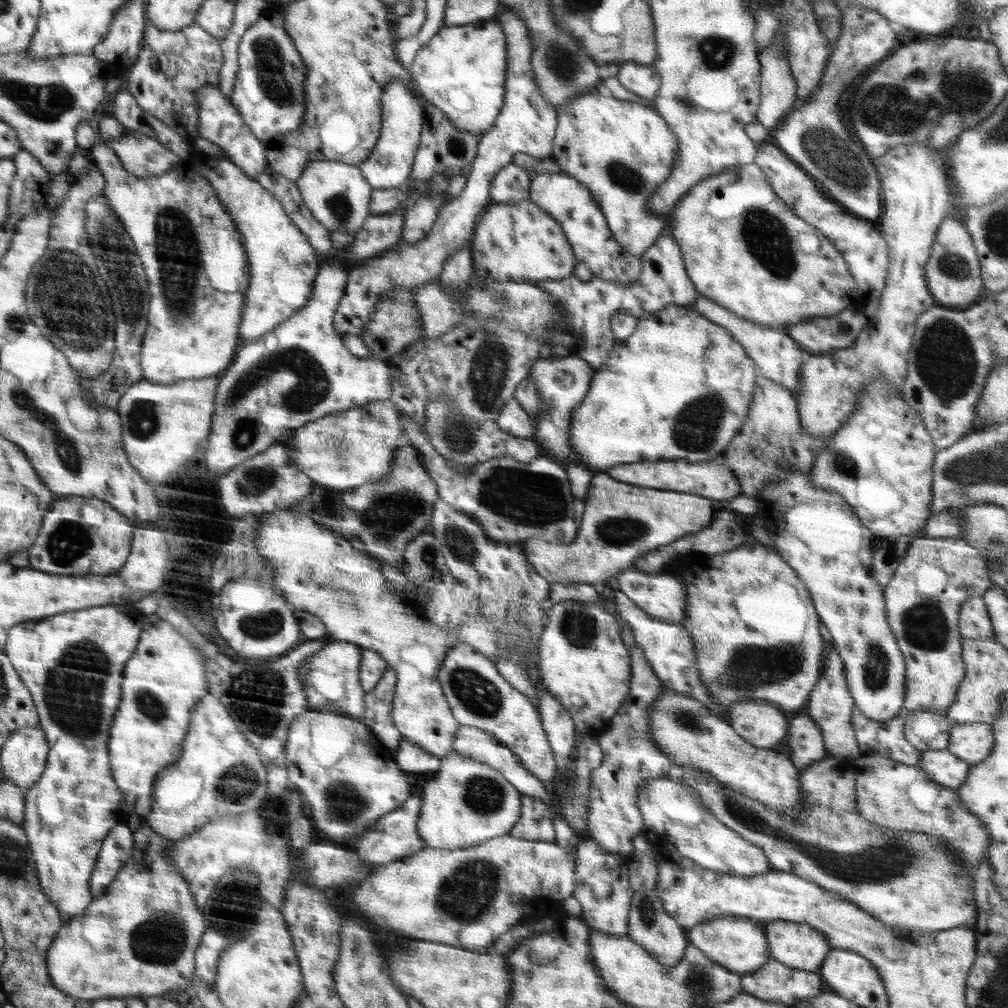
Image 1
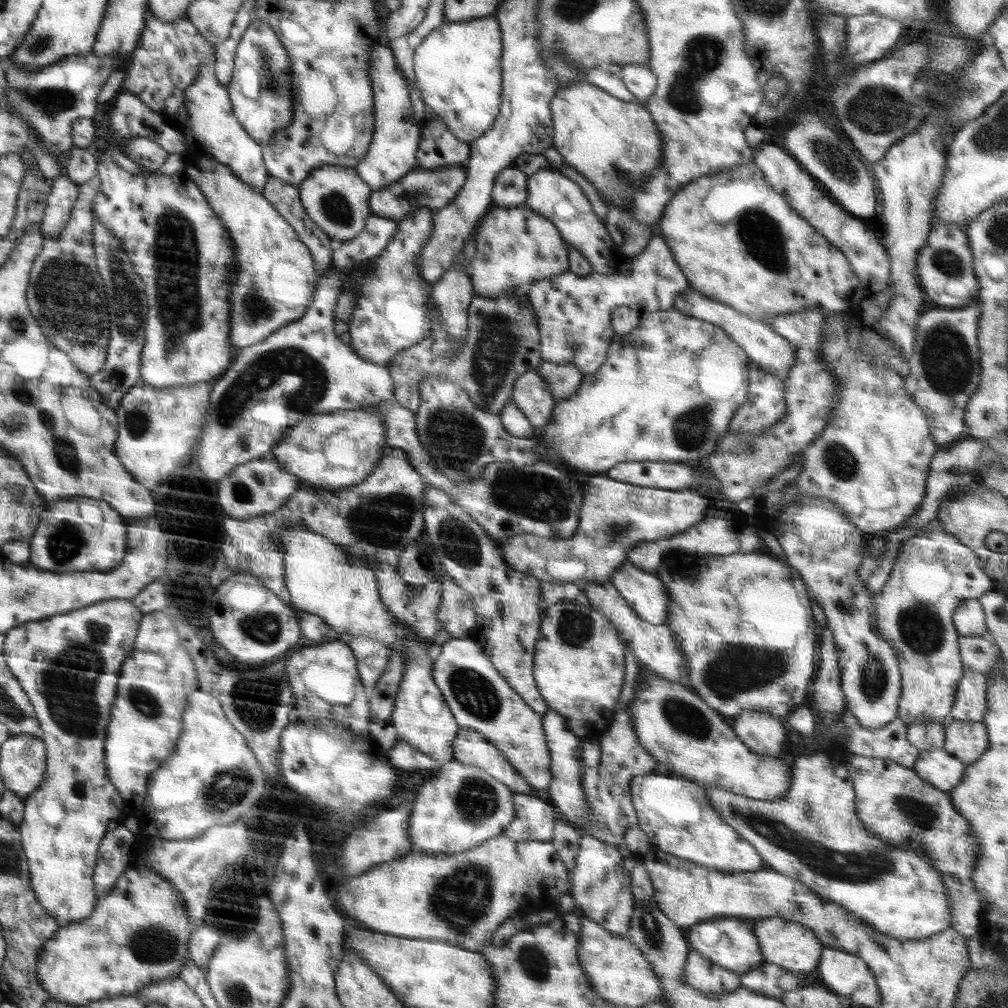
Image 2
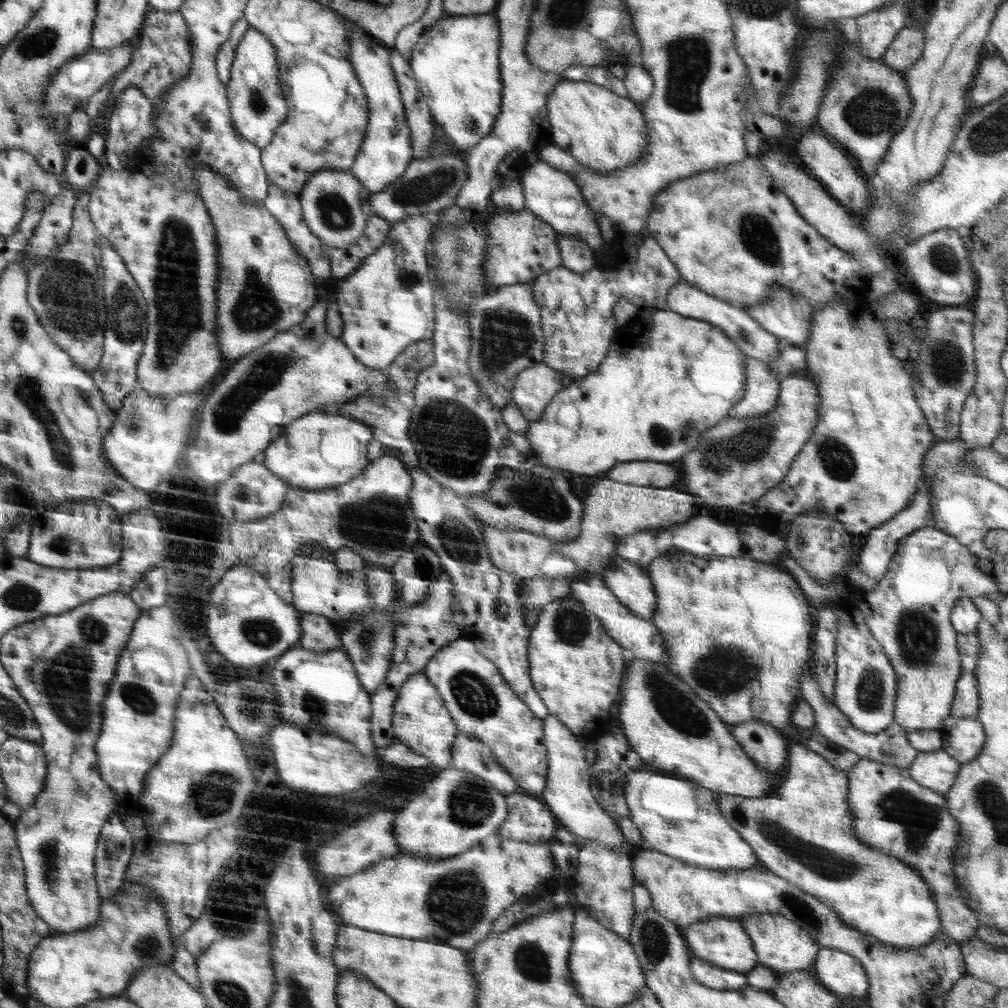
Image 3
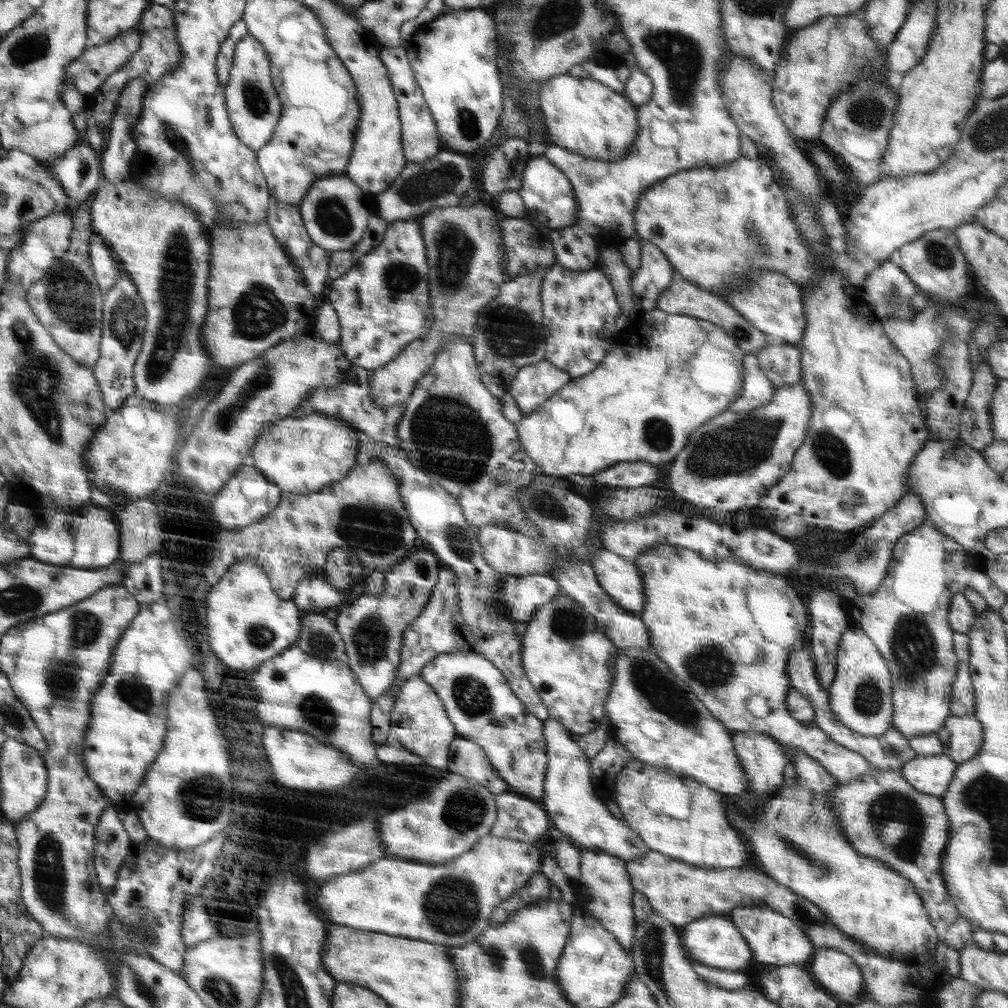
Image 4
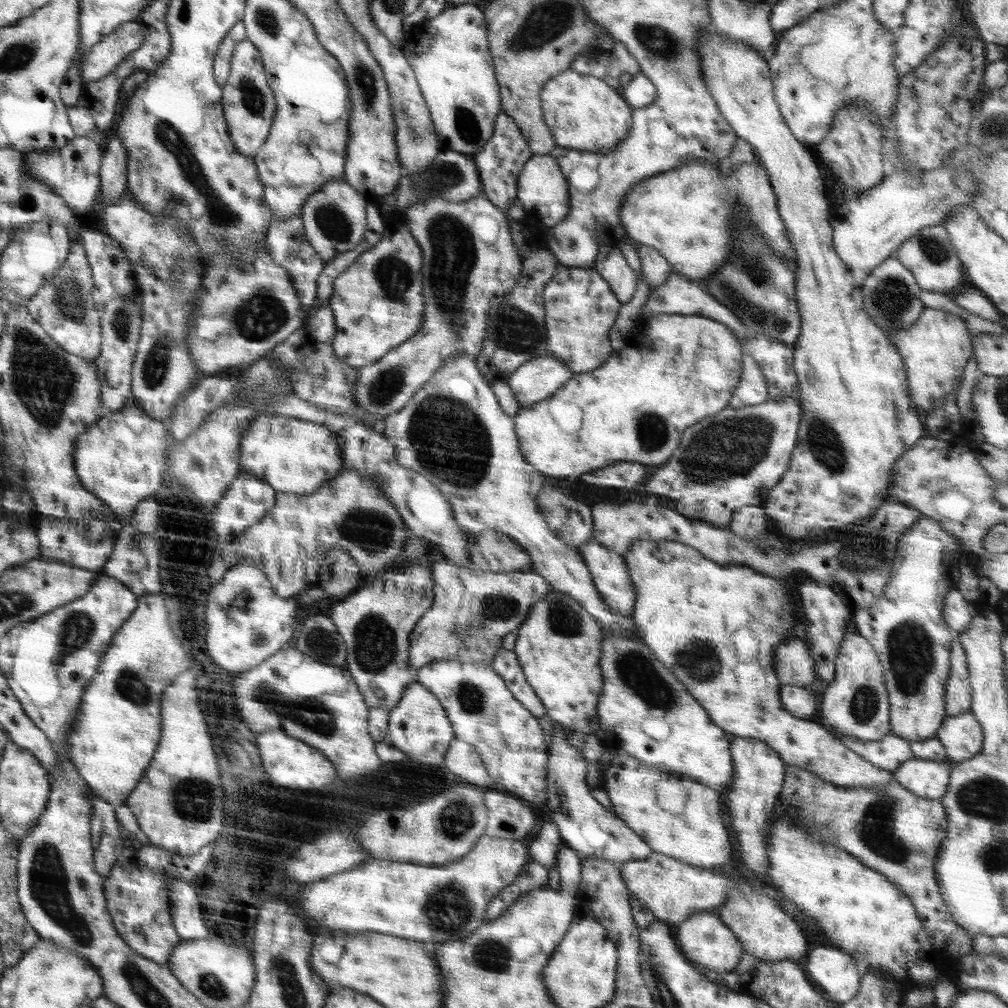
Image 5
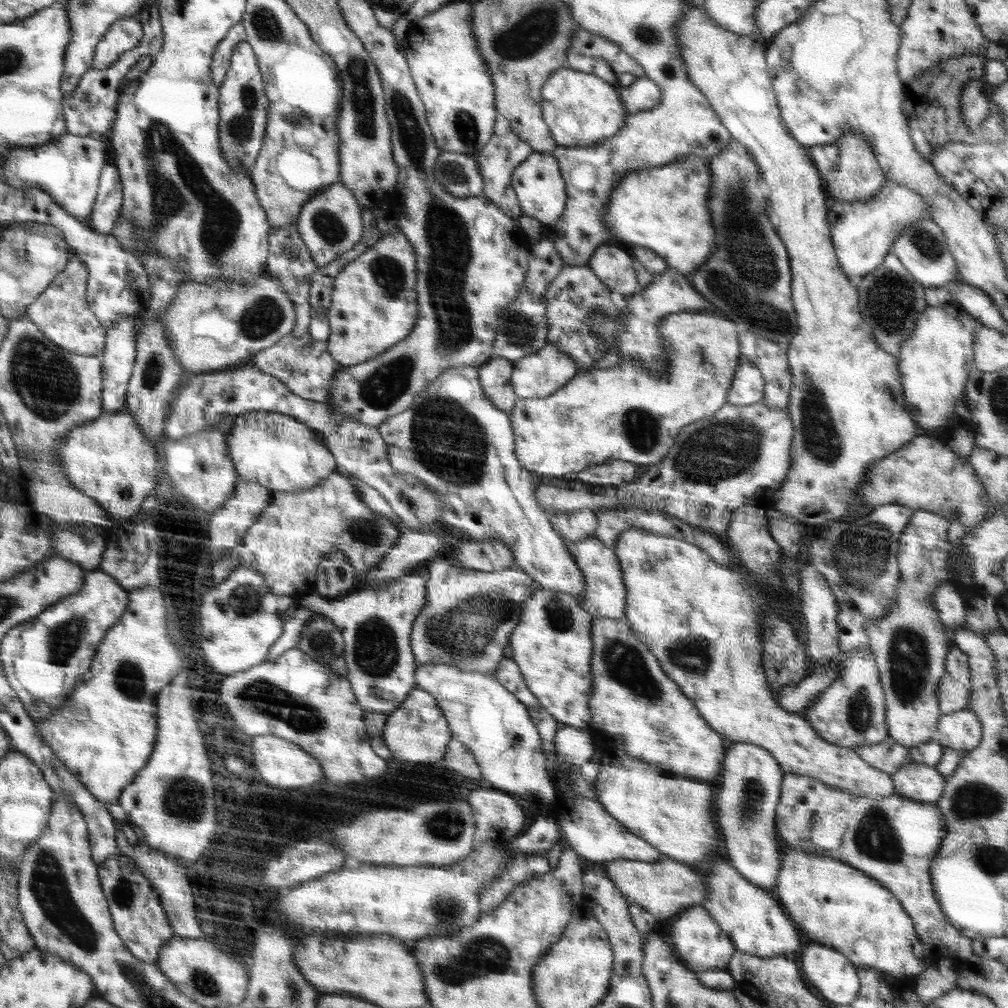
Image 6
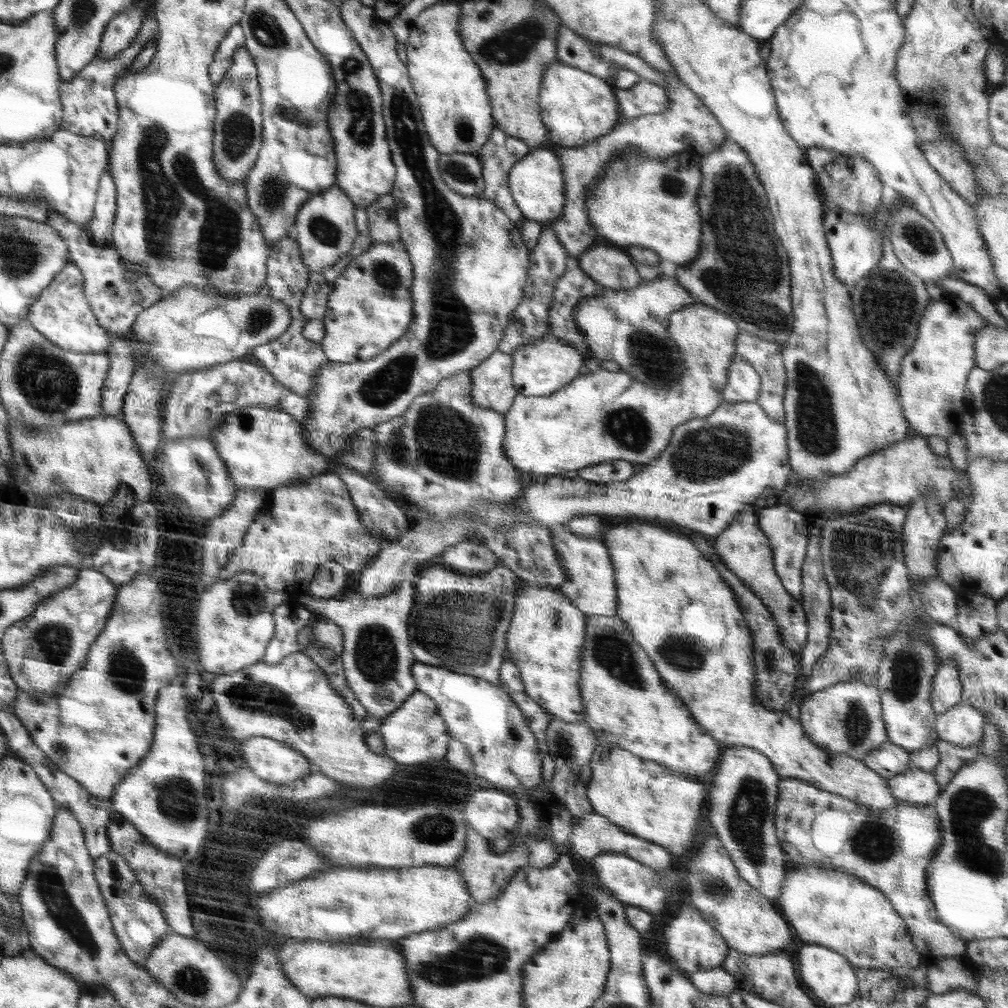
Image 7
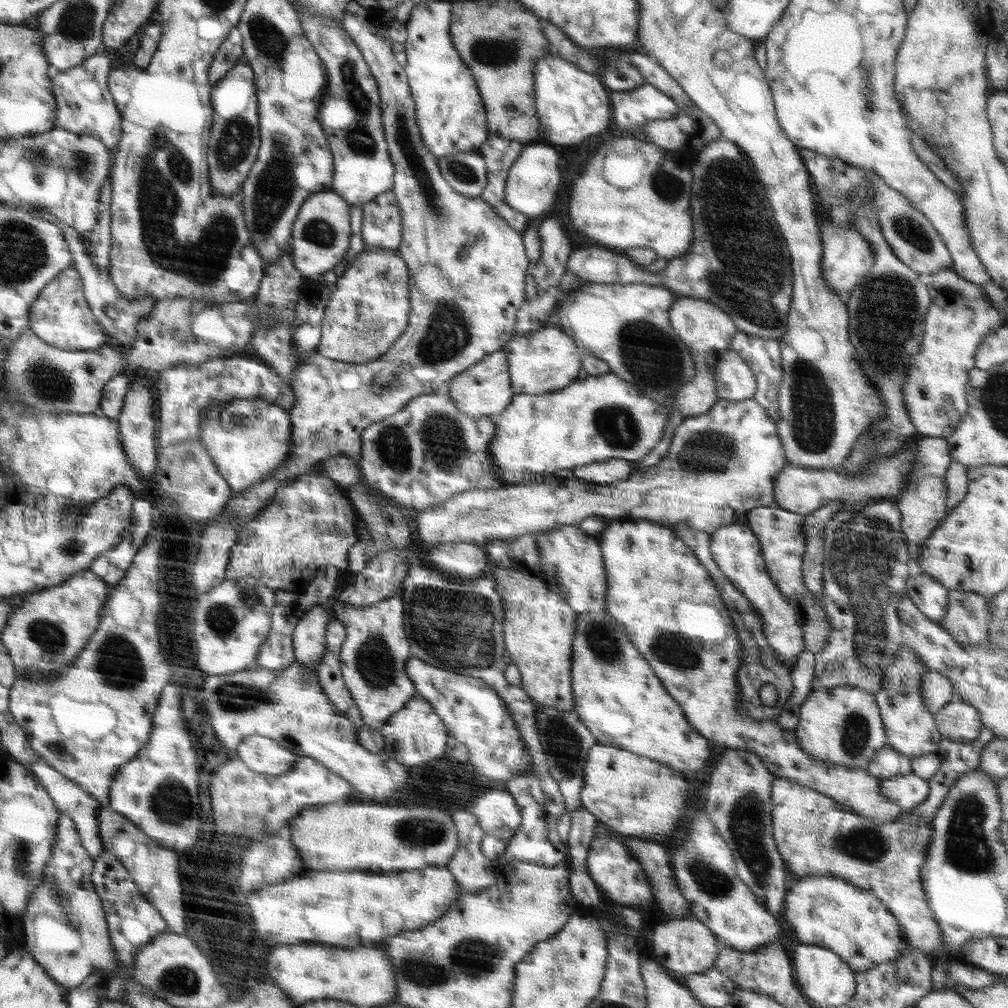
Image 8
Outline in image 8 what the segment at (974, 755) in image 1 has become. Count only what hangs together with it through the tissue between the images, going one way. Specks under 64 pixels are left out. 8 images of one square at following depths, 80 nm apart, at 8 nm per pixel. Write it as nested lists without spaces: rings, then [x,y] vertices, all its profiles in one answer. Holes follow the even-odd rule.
[[[952,700],[933,715],[938,732],[944,739],[971,741],[983,727],[980,711],[964,701]]]

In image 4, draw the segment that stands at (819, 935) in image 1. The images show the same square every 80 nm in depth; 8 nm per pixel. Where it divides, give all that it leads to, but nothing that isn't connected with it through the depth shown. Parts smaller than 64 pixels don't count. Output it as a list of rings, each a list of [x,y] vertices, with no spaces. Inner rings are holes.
[[[760,906],[760,908],[737,907],[732,912],[725,913],[725,916],[734,923],[738,932],[746,939],[753,954],[753,960],[758,963],[801,966],[817,951],[801,927],[768,906]]]

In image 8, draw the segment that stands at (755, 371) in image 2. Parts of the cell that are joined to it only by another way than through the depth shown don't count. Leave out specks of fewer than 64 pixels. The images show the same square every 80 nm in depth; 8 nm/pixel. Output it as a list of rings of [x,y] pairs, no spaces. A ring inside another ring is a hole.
[[[726,349],[716,364],[716,395],[719,399],[744,400],[754,398],[756,377],[737,352]]]

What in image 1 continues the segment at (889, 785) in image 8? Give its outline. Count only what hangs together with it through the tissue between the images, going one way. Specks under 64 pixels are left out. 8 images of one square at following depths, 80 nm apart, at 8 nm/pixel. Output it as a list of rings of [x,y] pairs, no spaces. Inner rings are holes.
[[[944,749],[923,751],[917,766],[930,780],[957,789],[966,780],[970,764]]]

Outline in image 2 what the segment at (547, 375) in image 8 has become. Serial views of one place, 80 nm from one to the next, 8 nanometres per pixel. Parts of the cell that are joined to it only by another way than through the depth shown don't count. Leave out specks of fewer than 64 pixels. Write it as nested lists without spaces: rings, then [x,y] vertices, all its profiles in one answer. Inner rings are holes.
[[[535,370],[522,374],[514,384],[513,402],[524,413],[534,430],[542,430],[550,421],[554,398],[548,384]]]

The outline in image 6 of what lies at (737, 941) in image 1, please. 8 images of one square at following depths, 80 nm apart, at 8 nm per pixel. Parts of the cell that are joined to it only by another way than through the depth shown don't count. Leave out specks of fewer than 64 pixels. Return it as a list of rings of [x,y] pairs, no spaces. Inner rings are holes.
[[[702,906],[686,908],[686,912],[682,912],[674,921],[670,932],[673,950],[690,971],[697,974],[710,969],[727,969],[728,961],[736,951],[735,946]]]

